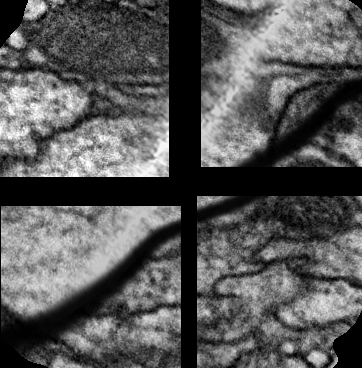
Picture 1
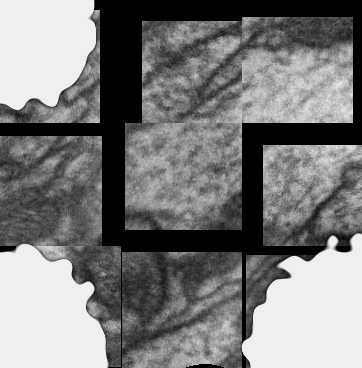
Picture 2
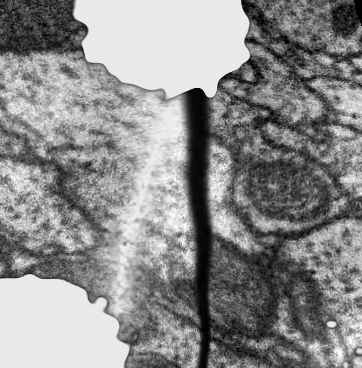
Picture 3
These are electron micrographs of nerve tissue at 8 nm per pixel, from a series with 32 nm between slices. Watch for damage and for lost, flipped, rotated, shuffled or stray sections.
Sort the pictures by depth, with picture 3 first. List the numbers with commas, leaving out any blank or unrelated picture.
3, 1, 2

